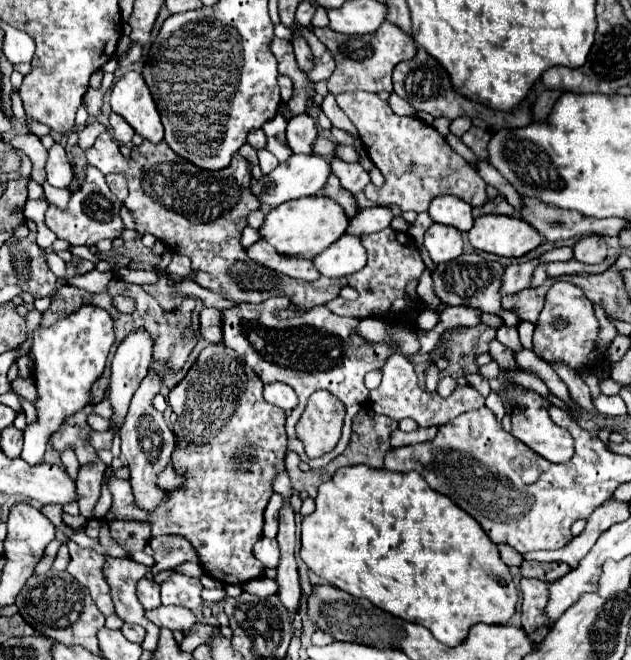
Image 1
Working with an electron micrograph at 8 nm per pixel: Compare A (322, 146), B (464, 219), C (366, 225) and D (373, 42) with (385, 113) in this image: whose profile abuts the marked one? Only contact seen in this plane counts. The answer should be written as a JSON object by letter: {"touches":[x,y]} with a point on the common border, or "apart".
{"A":"apart","B":{"touches":[450,194]},"C":{"touches":[382,206]},"D":{"touches":[357,90]}}

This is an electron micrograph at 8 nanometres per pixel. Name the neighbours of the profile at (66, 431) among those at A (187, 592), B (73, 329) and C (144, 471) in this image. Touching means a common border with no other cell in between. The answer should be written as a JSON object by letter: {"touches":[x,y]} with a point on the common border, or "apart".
{"A":"apart","B":{"touches":[62,422]},"C":"apart"}

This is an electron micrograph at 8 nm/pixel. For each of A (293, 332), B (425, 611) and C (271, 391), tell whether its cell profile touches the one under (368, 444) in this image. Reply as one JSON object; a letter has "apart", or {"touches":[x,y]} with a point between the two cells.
{"A":{"touches":[351,434]},"B":{"touches":[358,464]},"C":"apart"}

